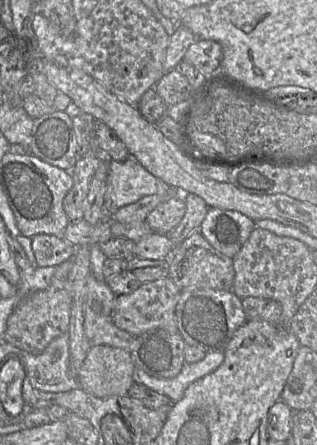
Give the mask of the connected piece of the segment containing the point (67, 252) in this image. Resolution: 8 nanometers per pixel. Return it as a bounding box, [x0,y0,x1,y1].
[32,234,75,267]

